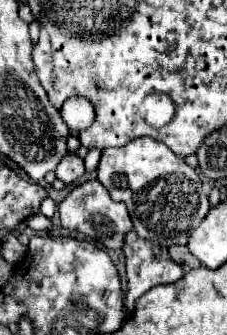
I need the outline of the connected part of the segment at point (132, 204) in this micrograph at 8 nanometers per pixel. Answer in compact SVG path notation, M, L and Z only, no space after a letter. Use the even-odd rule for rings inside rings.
M136 137L122 147L104 149L96 173L110 197L126 203L134 231L142 239L164 247L186 245L188 235L202 223L210 209L196 169L188 167L184 159L172 153L164 143L150 137Z

